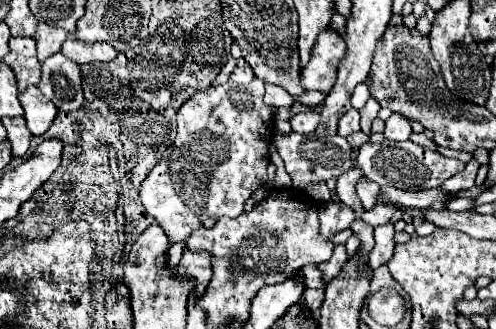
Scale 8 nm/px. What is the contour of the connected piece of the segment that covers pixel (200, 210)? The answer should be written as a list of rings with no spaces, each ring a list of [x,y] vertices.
[[[259,78],[245,86],[237,86],[229,80],[217,88],[207,88],[205,92],[197,92],[179,108],[177,138],[141,186],[141,202],[145,210],[157,220],[171,244],[183,242],[193,230],[213,226],[221,216],[237,218],[243,214],[245,200],[253,190],[267,182],[269,146],[273,132],[275,122],[271,106],[263,102],[263,82]]]

